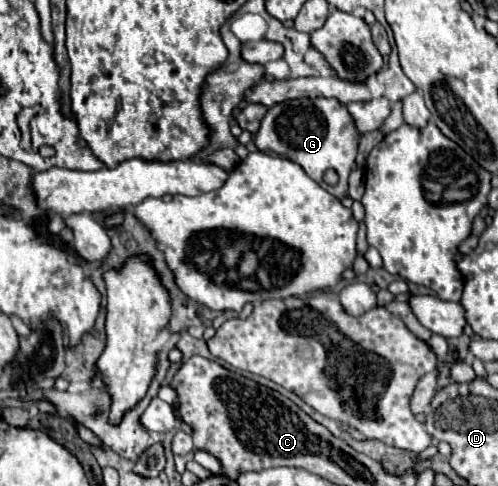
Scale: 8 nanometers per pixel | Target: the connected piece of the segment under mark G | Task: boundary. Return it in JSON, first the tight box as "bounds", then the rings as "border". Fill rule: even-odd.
{"bounds":[255,98,361,200],"border":[[[299,98],[271,106],[261,120],[261,128],[255,134],[255,146],[261,152],[271,152],[299,164],[309,178],[313,178],[321,188],[325,188],[335,198],[343,200],[347,196],[347,178],[355,166],[357,146],[361,132],[353,122],[345,104],[335,98]],[[333,168],[339,174],[337,186],[323,182],[325,170]]]}

